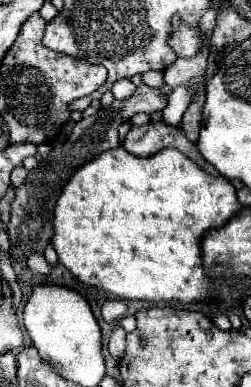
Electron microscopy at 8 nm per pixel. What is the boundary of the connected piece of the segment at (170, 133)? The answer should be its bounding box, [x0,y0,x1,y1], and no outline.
[123,121,209,171]

